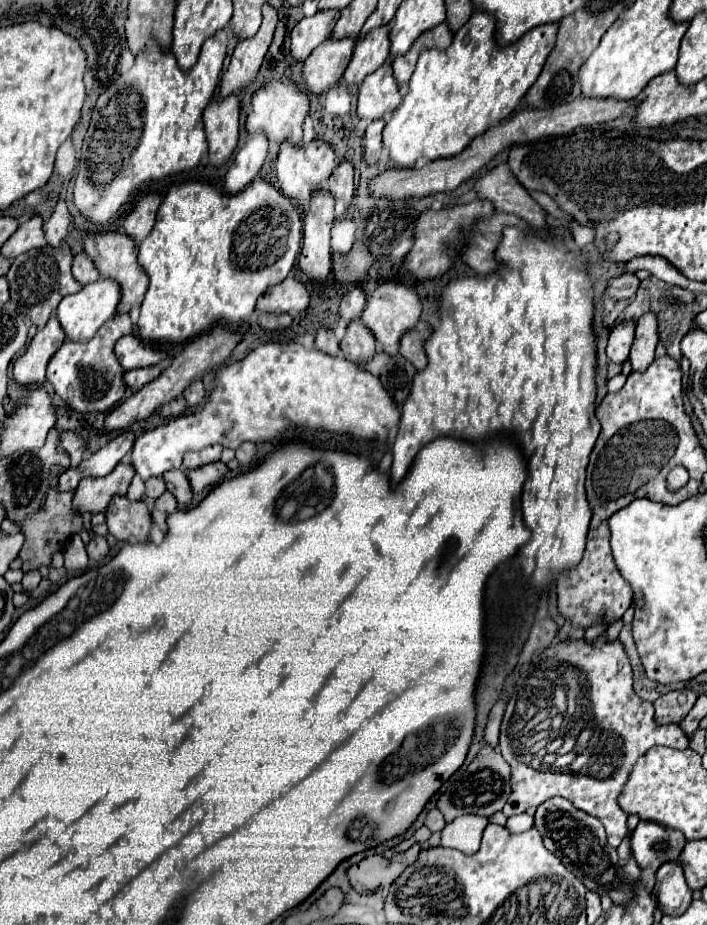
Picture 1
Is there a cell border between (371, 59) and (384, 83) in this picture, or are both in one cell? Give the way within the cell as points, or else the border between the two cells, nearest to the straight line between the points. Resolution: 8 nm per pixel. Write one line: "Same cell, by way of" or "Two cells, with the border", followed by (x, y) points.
Two cells, with the border (359, 86), (368, 75), (383, 67), (383, 64), (389, 60)

